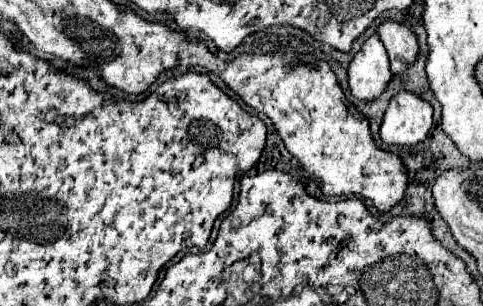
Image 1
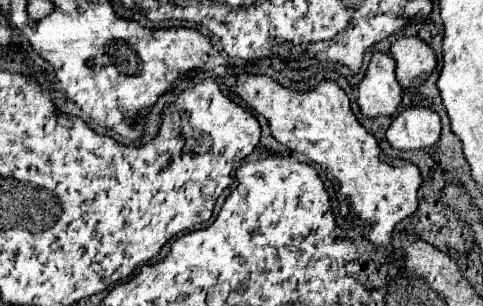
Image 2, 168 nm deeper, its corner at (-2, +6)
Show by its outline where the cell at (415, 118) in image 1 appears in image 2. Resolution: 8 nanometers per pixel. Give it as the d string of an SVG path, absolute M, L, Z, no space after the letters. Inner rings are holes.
M406 106L396 116L392 116L386 138L394 148L400 150L432 146L440 138L440 118L432 108Z

